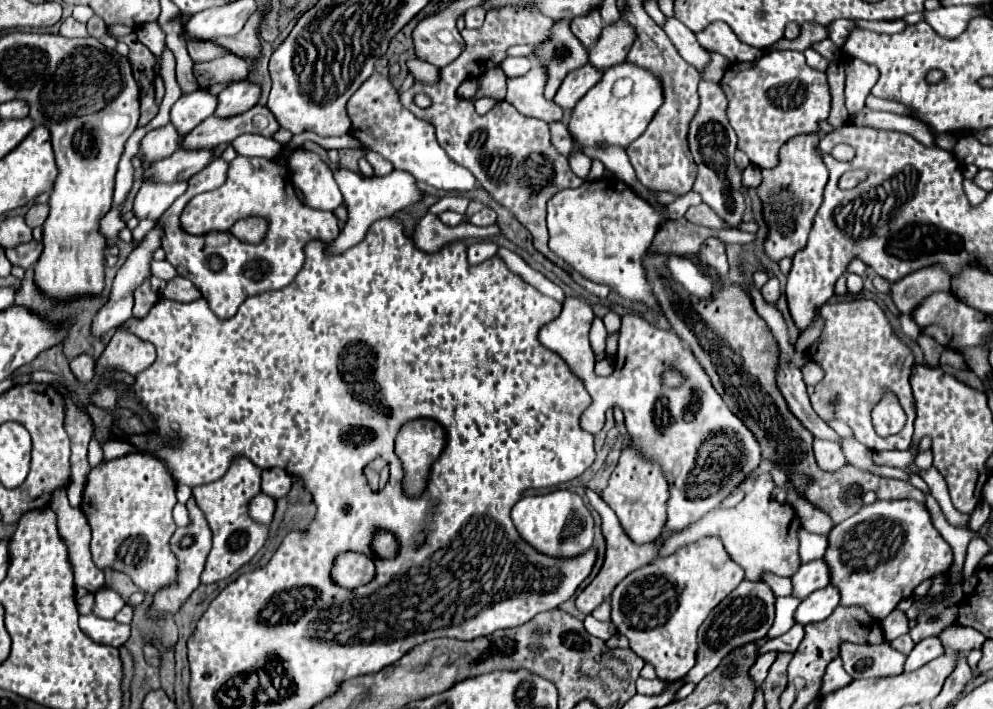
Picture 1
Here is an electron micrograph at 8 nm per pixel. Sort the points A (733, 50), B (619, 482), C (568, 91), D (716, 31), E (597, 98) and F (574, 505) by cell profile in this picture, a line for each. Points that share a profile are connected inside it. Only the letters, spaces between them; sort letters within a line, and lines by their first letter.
A D
B
C
E
F

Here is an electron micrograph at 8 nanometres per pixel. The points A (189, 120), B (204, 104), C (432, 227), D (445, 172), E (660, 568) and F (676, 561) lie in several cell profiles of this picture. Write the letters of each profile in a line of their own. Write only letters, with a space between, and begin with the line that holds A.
A B
C
D
E F

